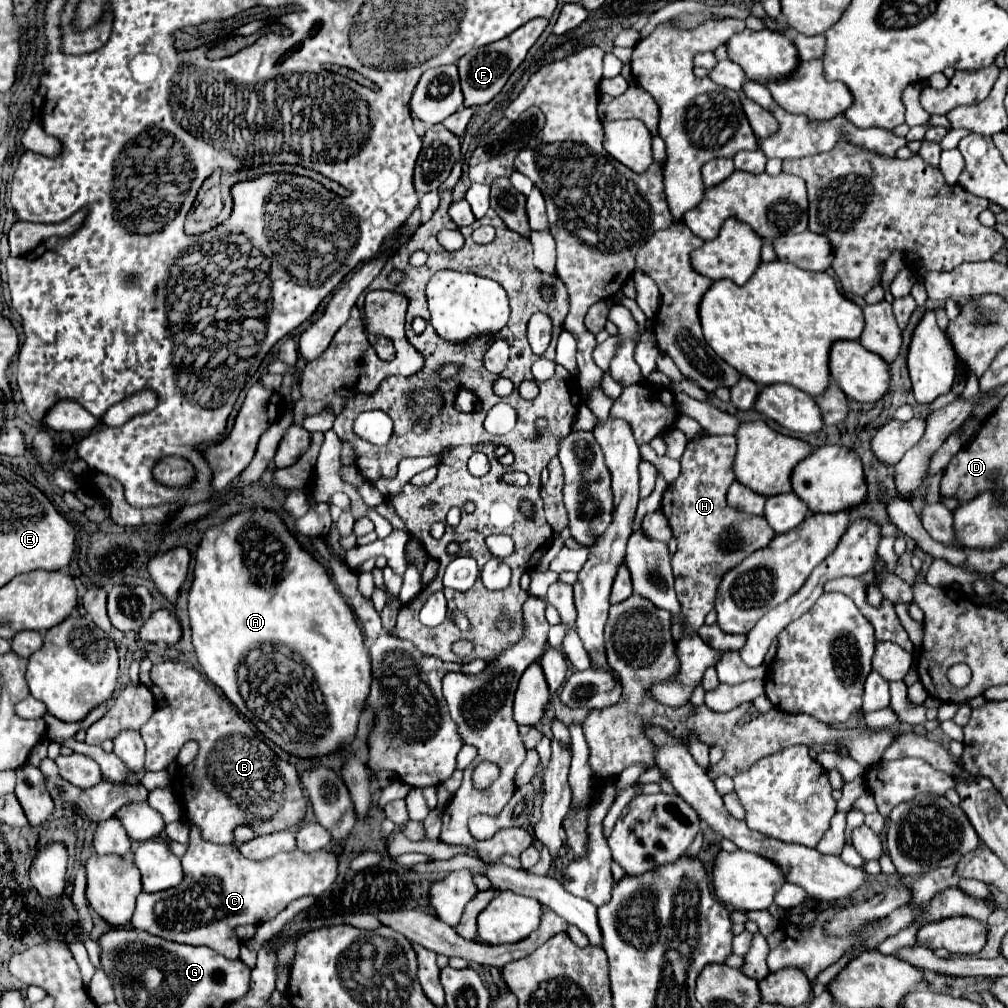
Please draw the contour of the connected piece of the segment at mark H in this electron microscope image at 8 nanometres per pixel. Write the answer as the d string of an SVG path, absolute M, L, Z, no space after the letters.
M706 435L690 441L680 459L682 473L664 493L662 513L666 515L674 537L678 537L678 551L672 555L672 569L682 615L680 621L674 619L674 643L678 643L684 633L698 633L706 613L714 609L714 597L722 575L738 565L746 555L772 541L772 529L762 517L726 505L726 491L730 483L734 483L734 453L736 439L730 435Z

